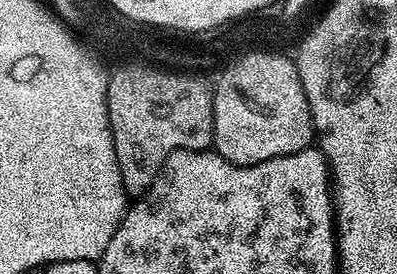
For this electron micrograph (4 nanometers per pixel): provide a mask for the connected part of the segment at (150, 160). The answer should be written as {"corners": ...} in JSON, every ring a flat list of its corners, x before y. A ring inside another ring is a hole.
{"corners":[[122,70,106,91,108,121,127,196,143,195,174,151,205,151,214,142,214,92,197,74,173,78,155,70]]}

